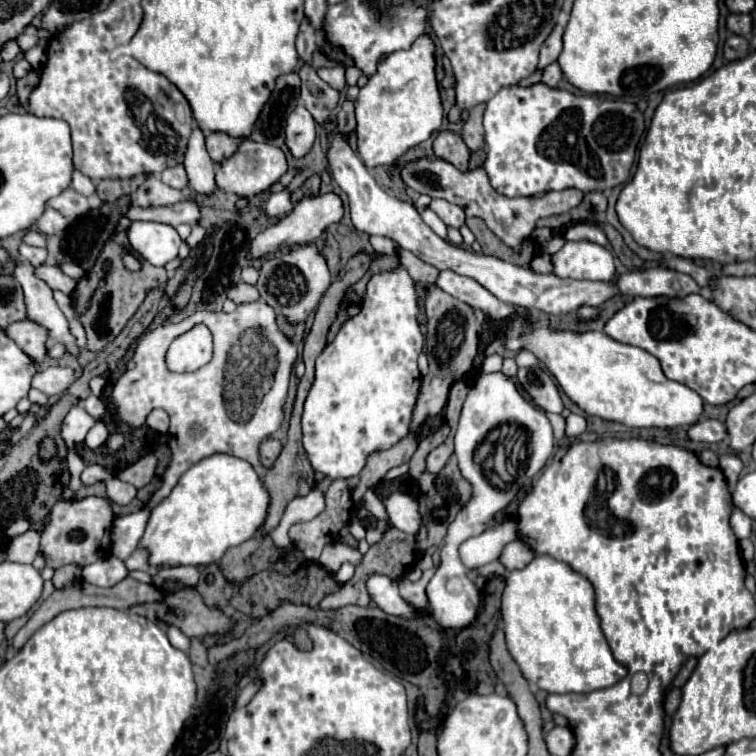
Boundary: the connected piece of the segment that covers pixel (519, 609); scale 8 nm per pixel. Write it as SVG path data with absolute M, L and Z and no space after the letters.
M543 554L535 556L525 570L507 574L505 582L507 586L501 599L501 618L497 625L505 634L511 656L529 682L537 684L549 694L589 694L609 688L627 676L627 666L613 658L611 648L601 632L593 602L593 586L589 586L589 582L581 578L581 574L569 570L569 566L565 566L563 562L557 562L555 558Z

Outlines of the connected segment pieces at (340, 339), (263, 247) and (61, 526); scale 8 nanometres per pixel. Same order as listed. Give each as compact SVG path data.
M399 262L393 270L389 272L377 272L369 278L367 282L367 292L365 292L365 298L363 298L363 306L361 306L361 312L353 318L349 318L339 334L335 336L333 342L329 342L325 346L325 350L321 352L321 356L317 358L317 364L315 364L315 382L309 390L309 396L305 400L305 412L303 412L303 420L301 420L301 426L303 426L303 446L305 446L305 452L311 460L311 466L325 474L327 478L331 480L339 480L339 478L353 478L357 476L367 458L373 454L373 452L379 452L379 450L389 450L391 446L395 446L401 438L407 436L409 432L409 424L411 424L411 418L413 418L413 410L415 410L415 402L417 402L417 396L419 396L419 390L421 390L421 372L417 368L417 356L421 354L423 350L423 334L421 334L421 328L419 328L419 322L417 322L417 314L419 314L419 300L417 300L417 290L415 290L415 280L409 276L407 268Z
M327 192L327 194L317 194L317 196L305 196L303 200L297 202L297 208L293 208L293 212L289 216L285 216L279 224L267 228L265 232L261 232L249 246L249 258L259 258L263 254L275 252L277 248L289 248L293 244L307 244L313 242L315 238L319 238L331 224L341 222L345 214L345 206L343 206L343 198L335 192Z
M89 496L89 498L83 498L83 500L59 500L55 506L53 506L53 512L51 512L51 522L49 526L43 530L41 534L41 550L43 554L49 558L49 566L51 568L59 568L59 566L65 566L65 564L77 564L77 566L87 566L103 556L109 556L105 554L111 546L111 540L109 540L109 534L111 534L111 524L113 524L113 512L111 512L111 504L109 500L105 498L95 498L95 496Z

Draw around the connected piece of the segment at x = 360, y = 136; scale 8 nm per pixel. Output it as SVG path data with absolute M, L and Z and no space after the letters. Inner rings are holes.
M429 36L417 38L417 42L413 42L409 50L399 50L399 52L389 54L377 66L377 72L369 78L369 82L359 90L359 96L355 102L357 154L369 170L377 166L393 164L411 146L427 140L431 132L441 126L443 108L441 108L441 98L439 98L439 88L437 88L437 78L435 78L435 54L433 52L435 52L435 46Z

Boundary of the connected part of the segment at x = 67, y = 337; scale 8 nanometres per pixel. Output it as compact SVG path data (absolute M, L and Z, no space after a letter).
M17 260L15 278L25 292L25 304L27 304L29 320L45 326L53 340L63 342L67 346L67 352L77 356L79 350L75 346L73 336L69 334L69 326L67 326L63 312L55 304L53 290L43 280L35 278L35 268L27 260Z

